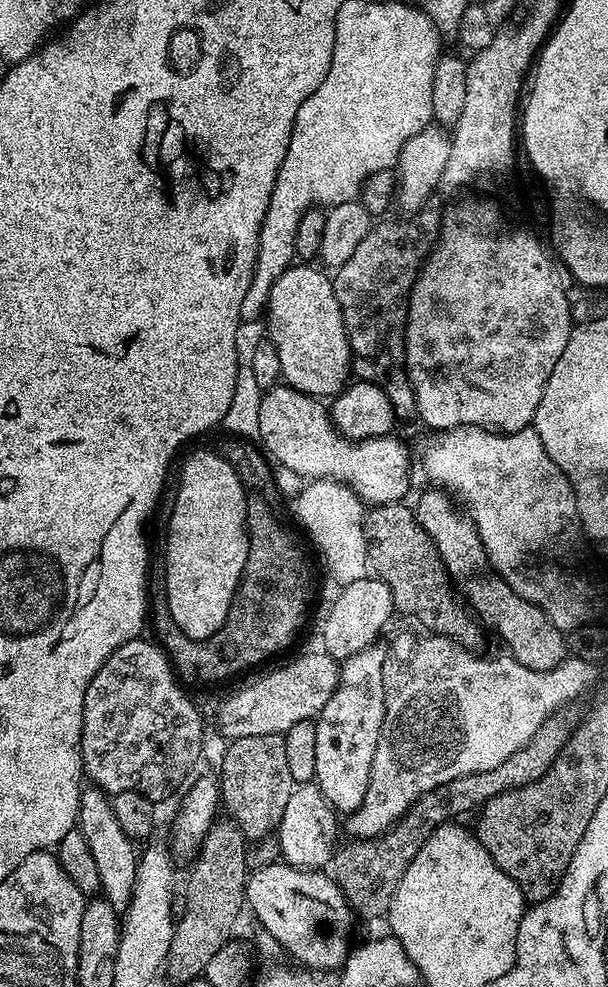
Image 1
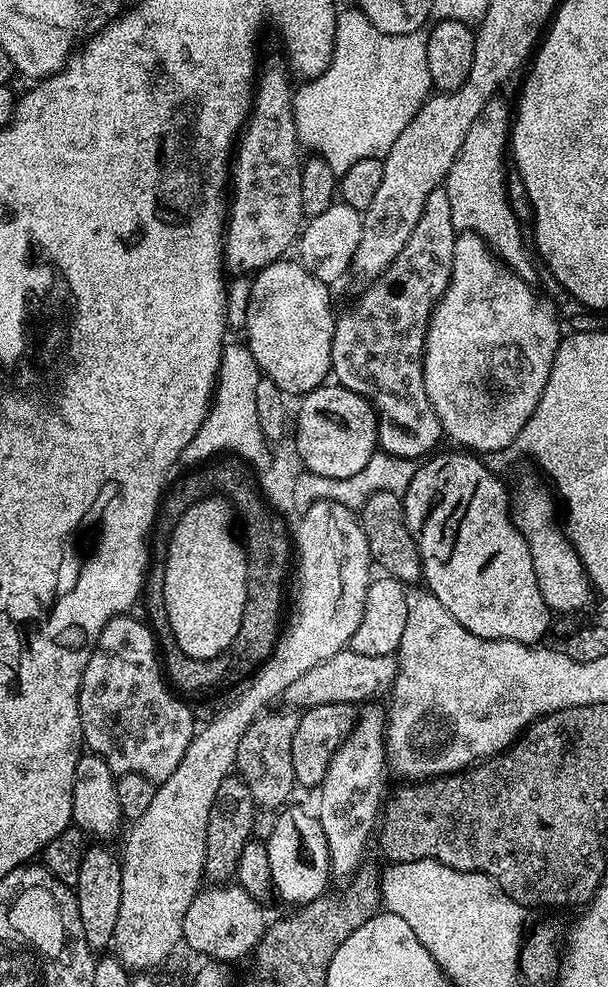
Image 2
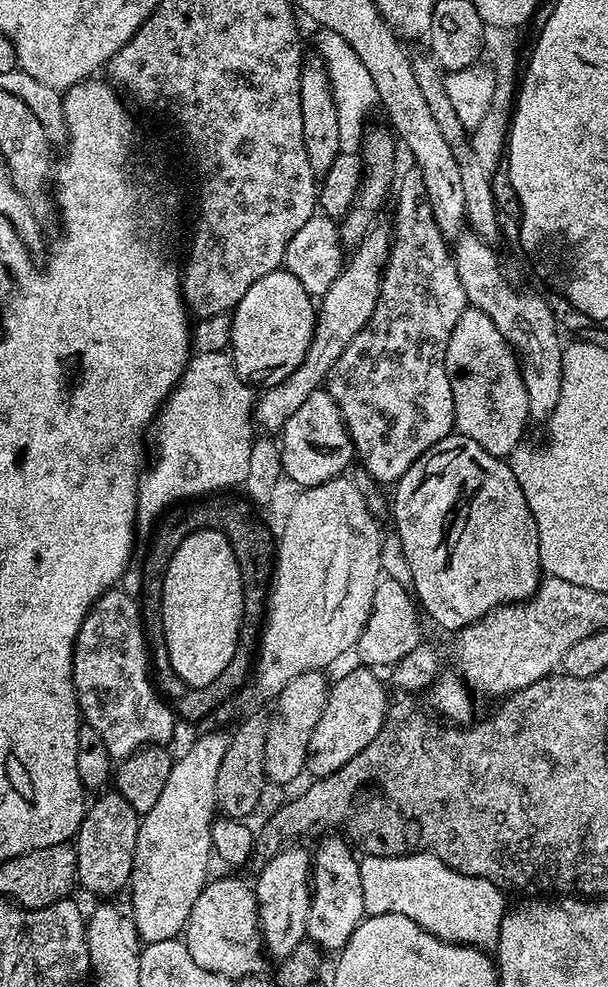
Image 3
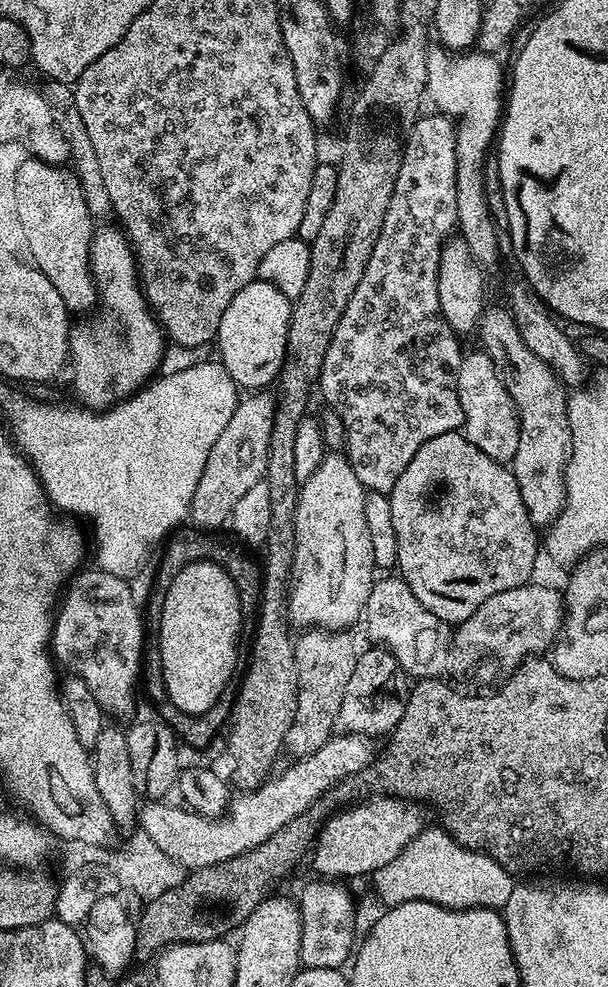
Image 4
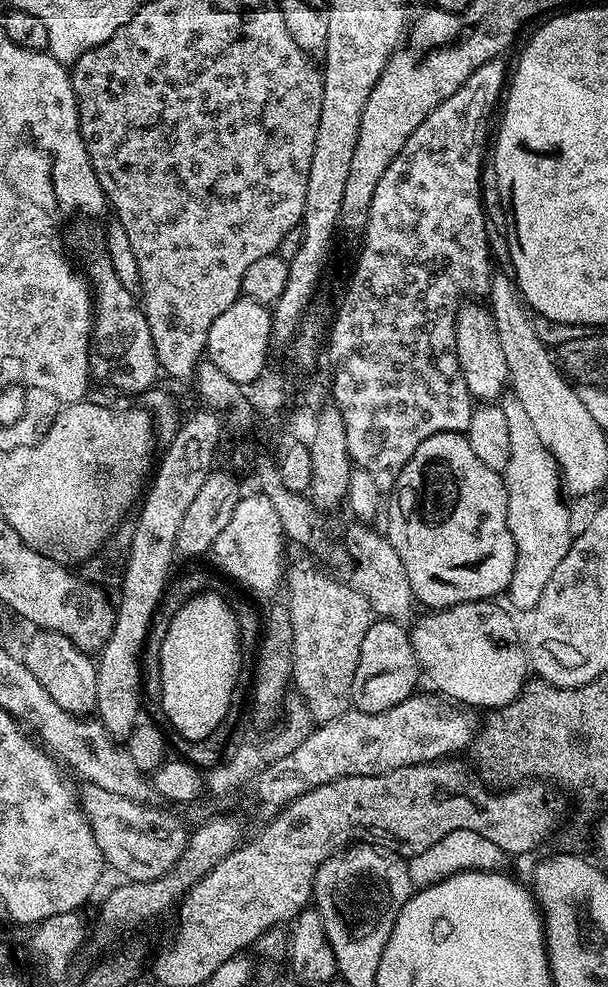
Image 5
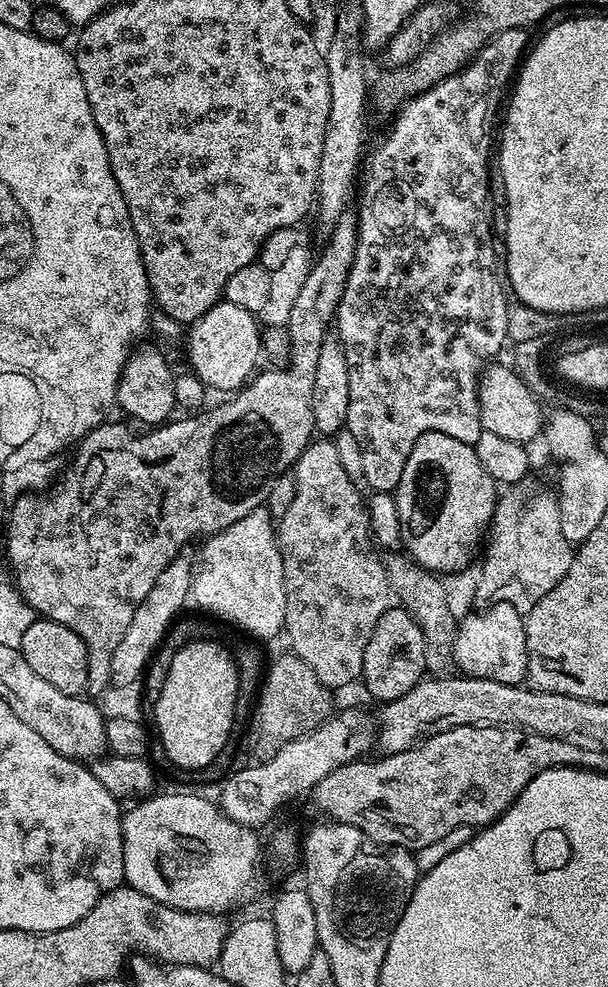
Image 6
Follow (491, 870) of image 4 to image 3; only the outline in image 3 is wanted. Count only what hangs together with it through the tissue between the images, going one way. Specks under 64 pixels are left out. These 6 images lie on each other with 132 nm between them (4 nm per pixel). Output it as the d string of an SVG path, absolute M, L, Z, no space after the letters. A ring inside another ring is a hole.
M428 852L411 856L359 857L362 874L362 902L369 916L402 914L418 922L439 940L471 944L481 950L495 949L502 918L506 913L505 893L494 882L481 876L467 876L446 866Z

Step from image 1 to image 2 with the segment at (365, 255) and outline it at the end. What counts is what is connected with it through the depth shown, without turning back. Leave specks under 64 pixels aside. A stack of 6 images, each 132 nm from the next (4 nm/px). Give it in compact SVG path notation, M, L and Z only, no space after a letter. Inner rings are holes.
M441 186L430 194L430 198L426 198L426 206L422 210L422 218L418 218L418 226L414 226L414 234L410 234L406 246L402 246L402 254L398 254L398 258L394 258L392 265L365 287L368 289L361 294L360 301L344 317L341 315L337 319L336 329L332 335L331 375L334 377L335 383L341 384L346 390L354 390L354 394L364 396L372 404L372 409L376 412L376 439L378 441L379 451L396 455L398 458L419 461L421 458L427 457L437 447L435 444L439 440L442 440L438 414L434 414L434 406L430 406L430 398L426 398L426 384L424 382L424 339L428 333L428 320L432 317L433 307L440 301L442 294L446 290L446 286L450 282L450 270L454 266L454 242L457 235L454 218L450 218L450 198L446 198L446 190Z

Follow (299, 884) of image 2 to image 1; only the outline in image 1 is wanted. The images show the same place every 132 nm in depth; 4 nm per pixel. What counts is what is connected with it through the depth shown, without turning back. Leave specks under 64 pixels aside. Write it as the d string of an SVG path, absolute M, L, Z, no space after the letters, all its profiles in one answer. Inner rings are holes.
M316 783L296 784L290 794L290 802L286 802L286 810L282 810L282 822L278 829L280 836L280 852L283 863L293 868L324 870L332 863L337 851L336 819L338 813L322 794Z

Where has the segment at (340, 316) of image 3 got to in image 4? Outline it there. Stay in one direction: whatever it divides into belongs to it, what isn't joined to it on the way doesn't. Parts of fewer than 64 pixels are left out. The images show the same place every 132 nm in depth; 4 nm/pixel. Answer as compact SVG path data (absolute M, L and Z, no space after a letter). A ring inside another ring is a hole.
M256 390L245 395L237 404L234 414L230 414L226 430L218 434L218 442L214 442L214 450L210 450L206 470L202 472L202 478L198 480L194 498L190 502L188 515L195 527L205 530L220 530L223 524L225 527L232 519L238 498L242 498L242 494L246 494L250 486L263 481L276 413L276 396L267 396L268 394L267 391Z

